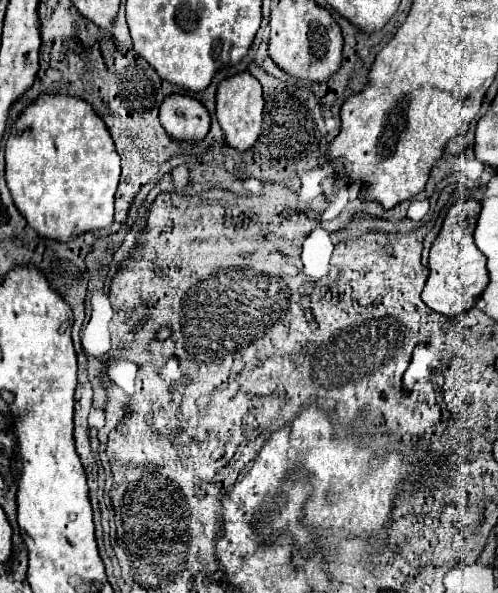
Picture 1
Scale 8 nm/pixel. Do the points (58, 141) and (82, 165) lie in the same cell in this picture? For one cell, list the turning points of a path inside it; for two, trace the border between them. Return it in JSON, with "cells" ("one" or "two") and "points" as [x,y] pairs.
{"cells":"one","points":[[81,149]]}

